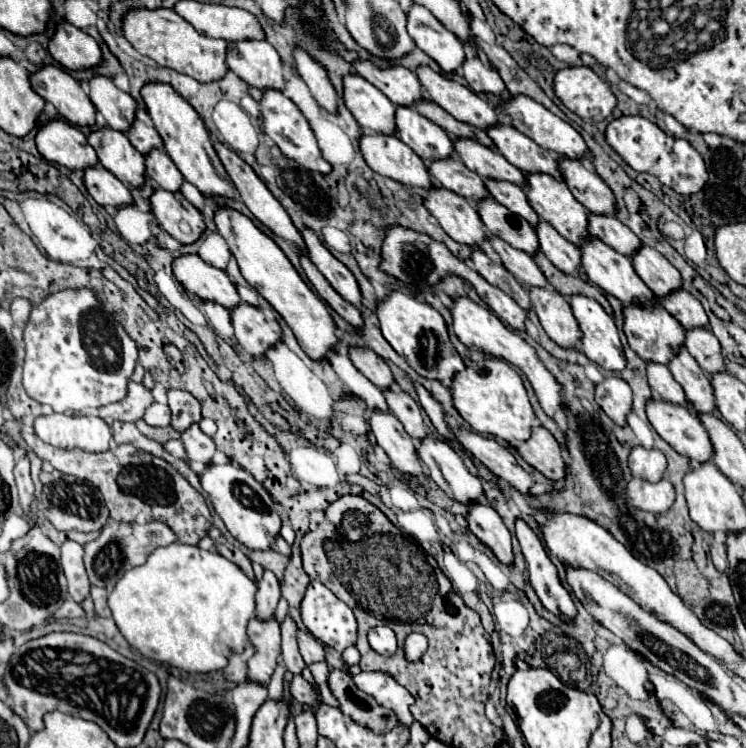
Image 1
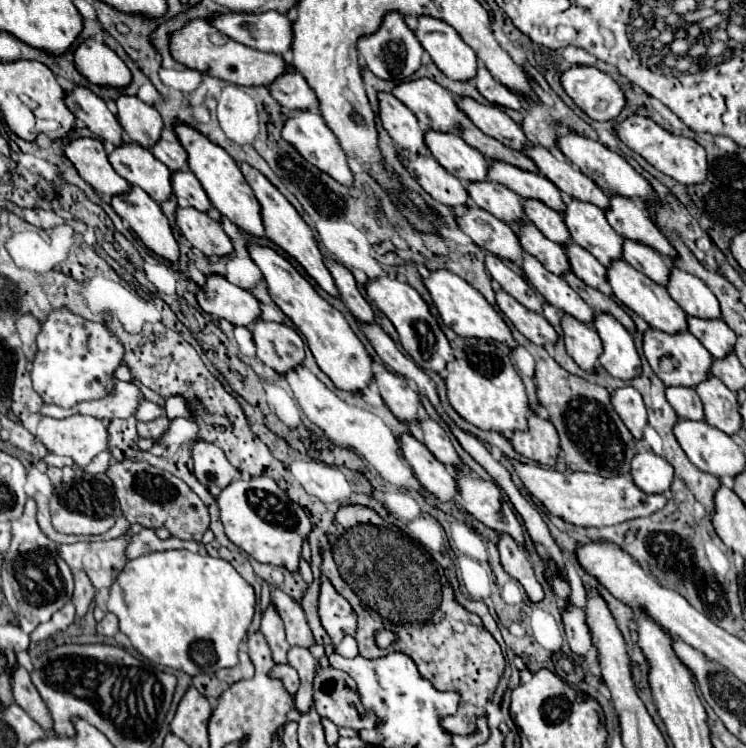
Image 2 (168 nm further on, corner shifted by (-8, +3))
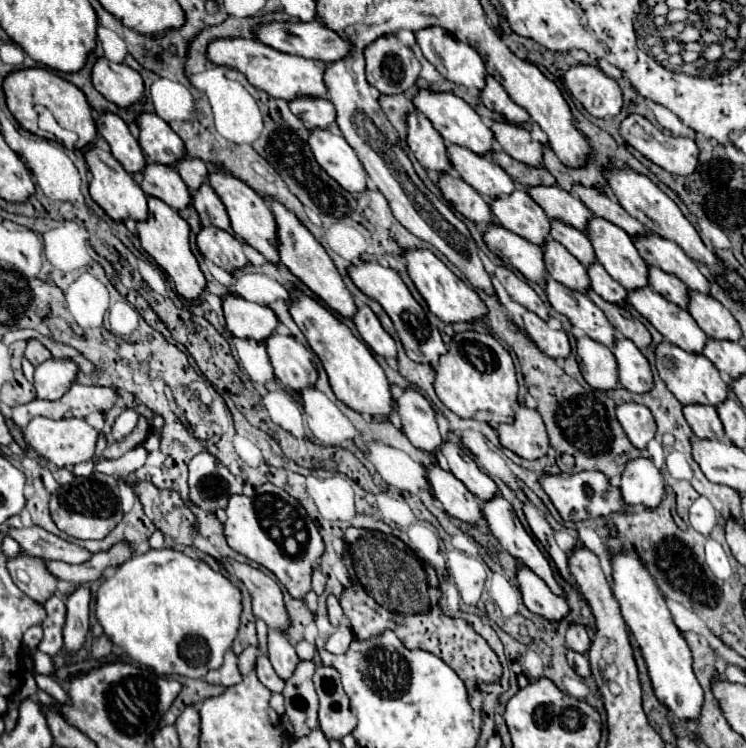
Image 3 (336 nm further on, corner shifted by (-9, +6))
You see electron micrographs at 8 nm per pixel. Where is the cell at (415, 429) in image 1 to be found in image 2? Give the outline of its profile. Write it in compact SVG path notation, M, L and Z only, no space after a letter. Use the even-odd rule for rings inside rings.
M423 418L423 420L419 420L419 428L423 430L425 446L433 452L433 456L437 460L441 460L443 464L449 464L449 466L457 466L461 462L451 444L449 434L439 426L439 422L435 422L431 418Z

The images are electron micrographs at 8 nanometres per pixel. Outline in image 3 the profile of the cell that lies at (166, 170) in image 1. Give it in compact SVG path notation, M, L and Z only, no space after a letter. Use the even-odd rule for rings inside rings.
M202 185L192 197L192 203L206 225L214 225L222 231L230 231L230 217L226 217L226 207L222 205L220 197L214 193L210 185Z

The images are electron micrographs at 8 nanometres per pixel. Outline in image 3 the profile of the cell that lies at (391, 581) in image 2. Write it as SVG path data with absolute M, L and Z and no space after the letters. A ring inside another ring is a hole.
M366 533L366 537L352 543L348 551L358 581L354 581L352 589L344 591L340 605L352 623L356 639L370 639L386 629L392 629L408 649L420 647L450 665L460 675L460 679L464 679L470 693L480 683L492 683L500 679L502 665L490 645L466 621L446 617L438 607L432 609L422 563L410 549L406 549L400 539L376 539L372 533Z

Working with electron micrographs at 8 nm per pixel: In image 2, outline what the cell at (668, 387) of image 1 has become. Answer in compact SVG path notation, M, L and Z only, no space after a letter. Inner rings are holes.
M665 388L665 394L677 416L703 420L703 404L693 388Z

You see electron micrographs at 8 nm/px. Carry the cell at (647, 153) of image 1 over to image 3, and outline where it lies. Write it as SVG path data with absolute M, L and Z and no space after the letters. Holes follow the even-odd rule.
M628 115L622 125L620 125L620 135L624 137L624 141L628 145L632 145L636 151L640 151L646 159L650 159L652 163L656 163L658 167L676 173L676 175L690 175L694 173L696 165L698 165L698 147L692 139L686 137L672 137L662 133L660 129L656 129L646 117L642 115Z

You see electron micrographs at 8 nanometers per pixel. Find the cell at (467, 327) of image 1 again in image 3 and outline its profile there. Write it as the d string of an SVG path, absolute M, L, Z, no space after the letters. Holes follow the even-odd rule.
M404 249L402 251L406 259L406 269L410 279L414 281L418 293L424 297L430 313L434 313L444 323L456 323L456 321L472 321L486 315L486 305L480 301L476 291L468 287L460 277L456 277L430 249Z

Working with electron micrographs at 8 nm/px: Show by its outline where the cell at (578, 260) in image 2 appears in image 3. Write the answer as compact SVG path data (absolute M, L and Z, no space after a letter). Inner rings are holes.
M594 263L588 267L588 275L590 275L590 281L592 281L592 289L608 303L612 305L622 305L628 297L626 289L622 289L622 285L618 285L618 281L614 281L606 269L602 269L602 265Z

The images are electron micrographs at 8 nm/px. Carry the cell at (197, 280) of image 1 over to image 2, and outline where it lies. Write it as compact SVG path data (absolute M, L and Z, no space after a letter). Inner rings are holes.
M209 274L205 284L197 292L199 306L213 318L225 318L231 324L249 326L259 318L259 302L253 294L235 284L229 284L225 276Z

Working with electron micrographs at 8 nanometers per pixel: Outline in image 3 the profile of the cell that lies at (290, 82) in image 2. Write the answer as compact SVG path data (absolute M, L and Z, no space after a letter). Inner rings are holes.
M298 97L290 101L290 109L310 129L336 129L336 109L326 99Z

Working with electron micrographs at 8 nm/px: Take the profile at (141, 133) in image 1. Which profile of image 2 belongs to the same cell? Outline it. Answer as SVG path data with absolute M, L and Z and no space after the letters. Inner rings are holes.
M161 138L161 140L157 140L157 144L153 144L151 152L169 170L185 170L187 168L187 152L183 150L183 146L177 140L169 142L169 140Z

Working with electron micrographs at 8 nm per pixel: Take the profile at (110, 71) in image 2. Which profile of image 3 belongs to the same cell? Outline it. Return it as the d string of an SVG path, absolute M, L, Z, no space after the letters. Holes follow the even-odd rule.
M106 57L98 59L92 69L92 83L110 103L122 109L128 109L134 103L146 103L140 73L124 63L112 63Z

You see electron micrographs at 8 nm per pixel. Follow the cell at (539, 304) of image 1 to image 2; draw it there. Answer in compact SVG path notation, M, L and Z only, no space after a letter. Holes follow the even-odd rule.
M561 314L561 330L563 330L563 340L569 356L587 372L593 372L595 360L599 358L603 346L599 340L599 334L595 332L593 326L577 320L575 316Z

